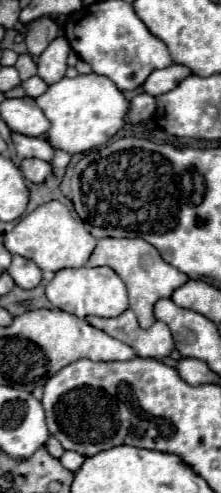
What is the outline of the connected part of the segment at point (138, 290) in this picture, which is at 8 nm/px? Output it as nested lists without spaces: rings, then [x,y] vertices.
[[[101,238],[87,266],[109,266],[119,274],[119,278],[125,282],[129,292],[129,308],[137,314],[141,328],[149,328],[155,322],[155,316],[153,316],[155,302],[159,298],[169,298],[179,286],[183,286],[189,280],[187,274],[171,268],[159,256],[155,246],[147,244],[141,238]]]

